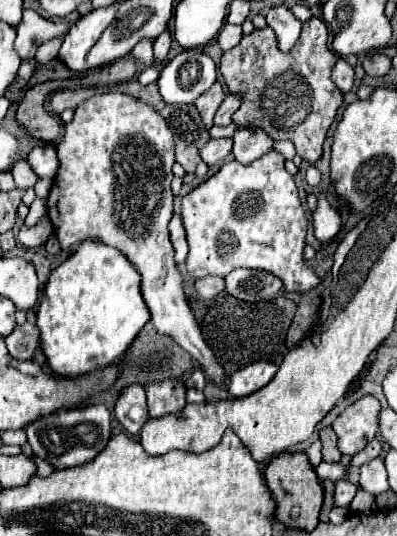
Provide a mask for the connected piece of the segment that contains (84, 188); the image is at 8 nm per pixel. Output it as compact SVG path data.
M118 92L96 94L76 108L74 120L66 124L64 138L60 140L56 150L60 170L54 178L54 186L48 196L48 216L52 220L60 248L68 250L84 240L98 240L128 256L128 260L132 260L132 264L142 276L142 296L146 300L146 306L150 308L154 328L160 334L172 336L186 352L190 352L190 356L204 370L204 376L210 384L218 388L228 388L226 372L218 364L216 356L200 334L200 328L182 290L182 276L174 266L174 250L168 238L168 222L172 218L174 200L170 192L170 182L174 178L174 144L166 120L132 96Z

